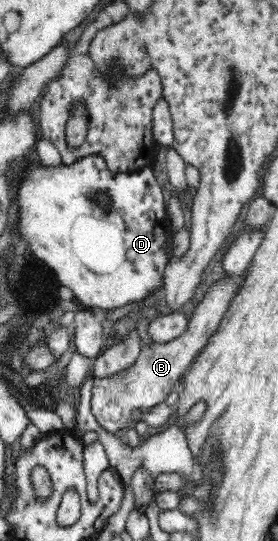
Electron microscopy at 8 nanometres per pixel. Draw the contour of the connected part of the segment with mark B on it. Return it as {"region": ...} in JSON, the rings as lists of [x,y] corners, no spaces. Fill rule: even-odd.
{"region":[[[225,276],[215,281],[196,306],[186,332],[167,343],[143,344],[140,354],[127,370],[107,378],[95,377],[92,384],[91,411],[98,425],[106,432],[124,430],[128,424],[136,422],[132,416],[140,410],[146,414],[157,404],[162,404],[172,390],[179,388],[180,382],[192,366],[193,358],[208,344],[210,337],[218,330],[223,315],[228,311],[232,298],[237,294],[243,278]]]}

